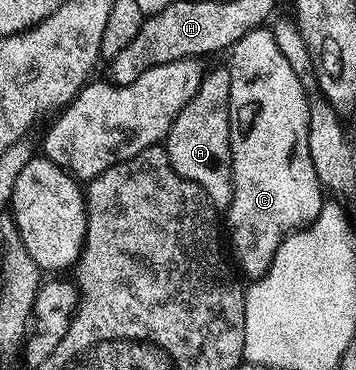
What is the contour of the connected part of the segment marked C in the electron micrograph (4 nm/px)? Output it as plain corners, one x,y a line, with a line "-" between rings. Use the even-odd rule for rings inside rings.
260,28
241,36
241,40
237,40
237,44
231,47
229,57
229,144
233,200
225,211
225,230
229,235
229,250
238,273
244,279
254,280
260,278
273,264
273,256
288,234
317,220
325,201
325,189
318,180
309,154
308,97
301,80
285,60
284,53
277,48
273,30

